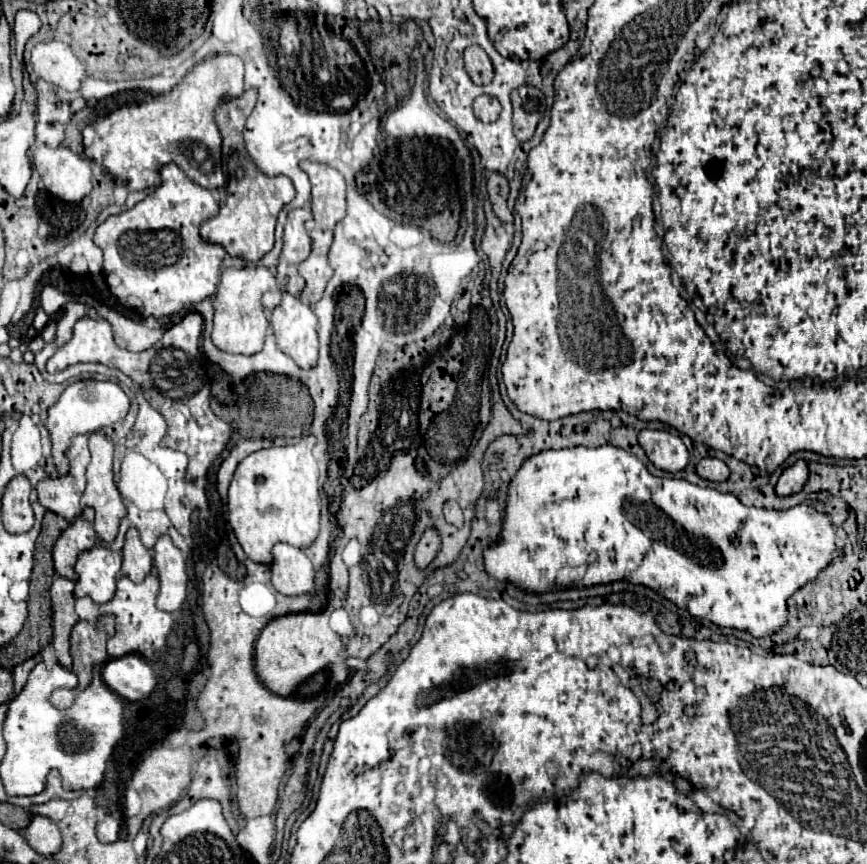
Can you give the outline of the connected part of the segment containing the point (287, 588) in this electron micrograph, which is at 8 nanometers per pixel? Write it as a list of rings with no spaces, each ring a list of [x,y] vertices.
[[[275,544],[271,562],[271,584],[277,592],[287,596],[311,594],[315,570],[303,550],[289,544]]]

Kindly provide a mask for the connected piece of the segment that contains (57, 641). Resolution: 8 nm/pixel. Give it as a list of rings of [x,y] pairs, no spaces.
[[[57,578],[51,584],[51,602],[53,602],[53,648],[59,664],[71,668],[71,654],[69,654],[69,636],[73,626],[77,624],[79,616],[73,610],[73,582],[67,578]]]

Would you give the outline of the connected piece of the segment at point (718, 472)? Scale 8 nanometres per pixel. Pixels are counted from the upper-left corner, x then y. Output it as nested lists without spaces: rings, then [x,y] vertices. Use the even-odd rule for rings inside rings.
[[[703,458],[697,464],[697,474],[711,482],[723,482],[729,478],[729,468],[725,462],[721,462],[717,458]]]

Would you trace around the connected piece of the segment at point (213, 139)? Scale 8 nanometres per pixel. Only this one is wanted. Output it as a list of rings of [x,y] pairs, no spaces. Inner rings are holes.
[[[209,56],[201,64],[197,64],[171,92],[155,96],[151,102],[137,104],[137,106],[125,106],[107,116],[98,117],[89,126],[83,128],[83,152],[89,160],[101,164],[107,174],[115,180],[121,180],[129,186],[131,192],[135,190],[147,190],[159,186],[159,168],[175,162],[187,176],[197,182],[199,186],[207,190],[217,190],[225,184],[225,174],[221,166],[221,134],[215,126],[215,108],[225,98],[235,98],[243,94],[243,62],[237,56]],[[193,144],[201,144],[207,150],[207,158],[201,162],[191,160],[193,156]]]

